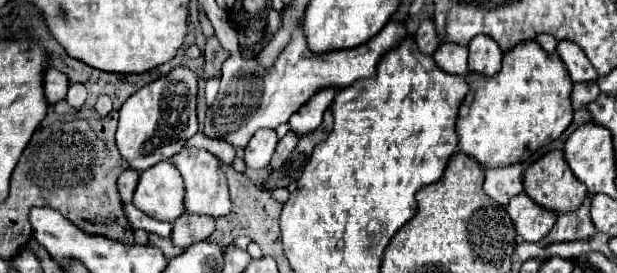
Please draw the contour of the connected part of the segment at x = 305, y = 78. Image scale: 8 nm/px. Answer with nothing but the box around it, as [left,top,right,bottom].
[204,21,406,149]

